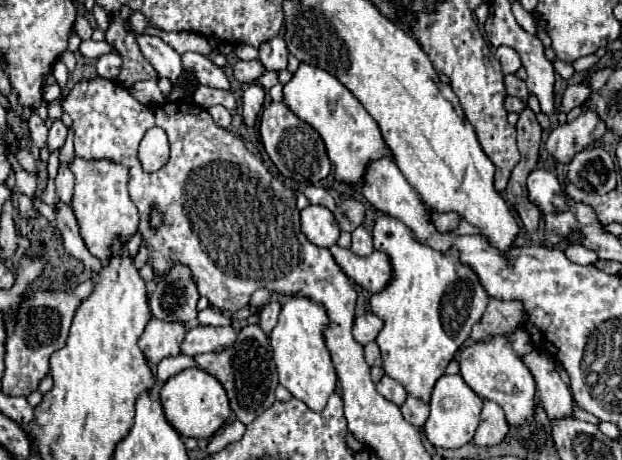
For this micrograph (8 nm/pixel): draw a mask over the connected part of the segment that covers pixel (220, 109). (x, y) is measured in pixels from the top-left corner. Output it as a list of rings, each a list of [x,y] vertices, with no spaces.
[[[215,105],[207,109],[214,119],[214,122],[223,128],[228,128],[231,124],[232,115],[222,105]]]

